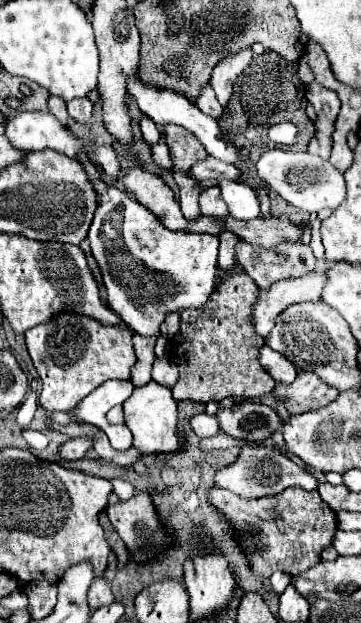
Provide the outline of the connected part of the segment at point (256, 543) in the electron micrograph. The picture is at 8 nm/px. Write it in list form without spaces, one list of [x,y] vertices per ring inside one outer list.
[[[211,488],[209,502],[229,516],[237,532],[237,544],[251,560],[253,574],[263,578],[269,578],[277,570],[289,576],[303,574],[321,562],[321,552],[327,544],[331,544],[337,530],[335,512],[323,502],[319,492],[287,488],[277,496],[241,498],[229,490]]]

